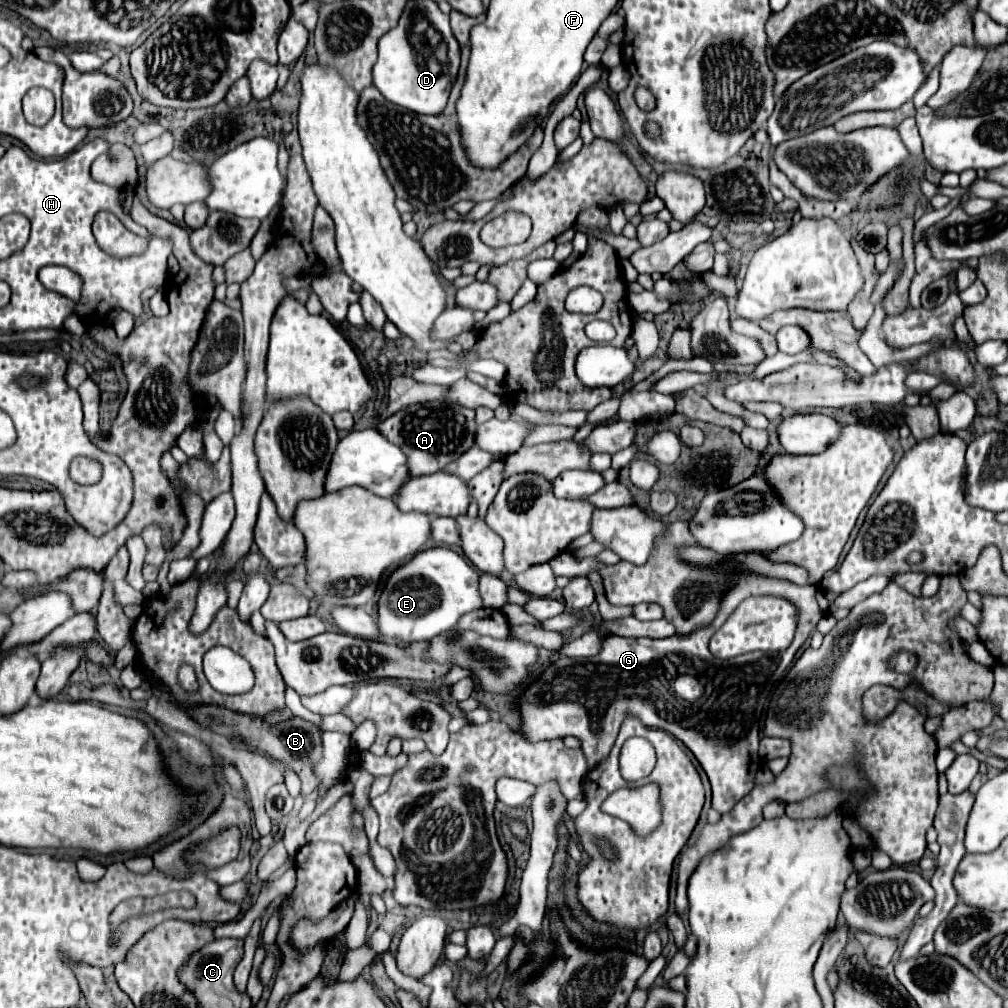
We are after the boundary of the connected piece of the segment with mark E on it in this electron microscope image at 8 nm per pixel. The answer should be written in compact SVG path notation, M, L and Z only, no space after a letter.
M427 548L387 578L379 602L377 602L377 624L379 632L389 638L399 638L401 642L431 640L435 634L445 634L457 620L481 608L481 598L477 592L479 572L451 548Z

